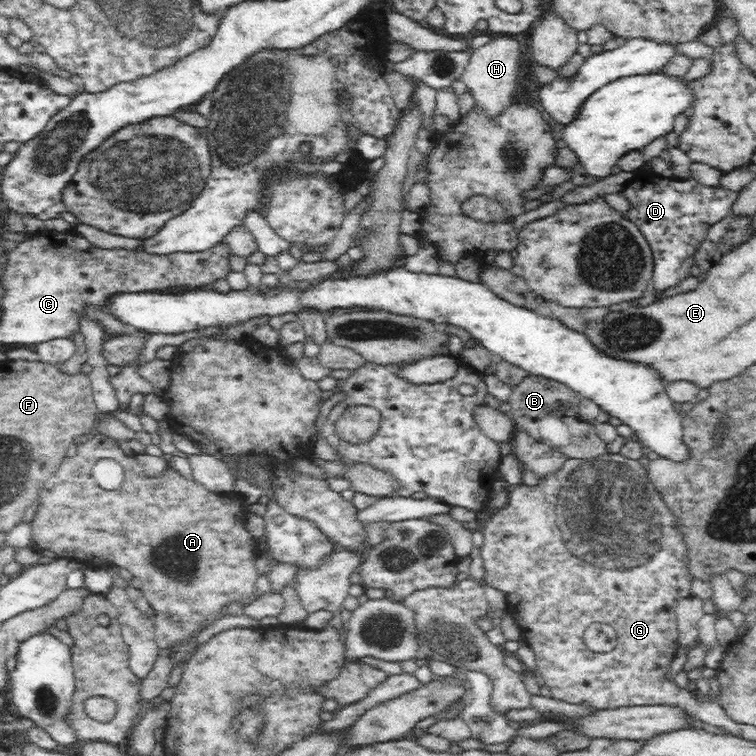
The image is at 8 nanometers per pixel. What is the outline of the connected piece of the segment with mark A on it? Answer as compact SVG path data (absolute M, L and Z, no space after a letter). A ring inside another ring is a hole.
M94 434L86 442L79 443L76 454L69 458L70 460L68 457L63 460L56 476L42 486L39 494L40 504L32 521L34 545L39 551L44 549L56 553L59 558L88 560L96 564L100 564L102 560L114 562L116 566L126 568L140 581L140 590L154 610L152 619L158 645L157 662L154 662L152 670L142 679L142 697L150 702L168 687L168 678L176 666L175 655L180 646L188 644L192 638L197 638L206 626L222 618L232 602L248 606L259 598L256 590L259 578L256 559L261 551L254 536L246 530L250 508L245 506L240 497L232 493L212 492L195 479L186 479L171 467L158 476L148 478L142 465L134 456L126 455L119 447L118 441L101 434ZM101 458L116 460L123 466L126 481L122 490L108 494L107 490L102 490L92 480L93 466Z

